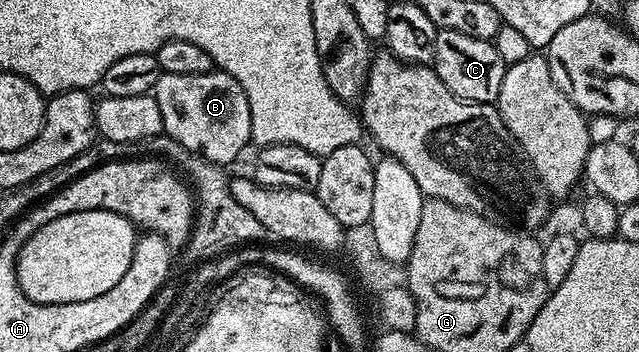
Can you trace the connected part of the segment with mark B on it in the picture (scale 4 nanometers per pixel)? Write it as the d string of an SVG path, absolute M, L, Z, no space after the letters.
M221 71L204 75L163 73L152 92L160 103L163 130L176 143L184 143L188 151L226 167L251 144L248 99L232 75Z

